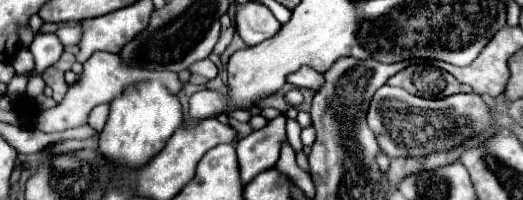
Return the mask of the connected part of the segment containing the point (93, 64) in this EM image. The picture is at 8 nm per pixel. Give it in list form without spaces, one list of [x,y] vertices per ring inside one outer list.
[[[95,53],[87,59],[87,63],[83,65],[83,77],[79,83],[71,85],[65,99],[53,107],[53,109],[47,109],[47,111],[39,111],[35,117],[33,117],[33,125],[35,129],[43,131],[43,133],[55,133],[55,131],[65,131],[69,127],[77,127],[77,125],[85,125],[87,121],[87,115],[89,111],[95,107],[95,105],[101,105],[101,103],[109,103],[113,101],[115,97],[119,97],[123,93],[123,87],[125,85],[131,85],[131,83],[139,83],[143,79],[159,79],[171,93],[179,93],[181,91],[181,81],[175,73],[171,71],[143,71],[143,69],[135,69],[135,67],[127,67],[119,55],[113,55],[113,53]]]

